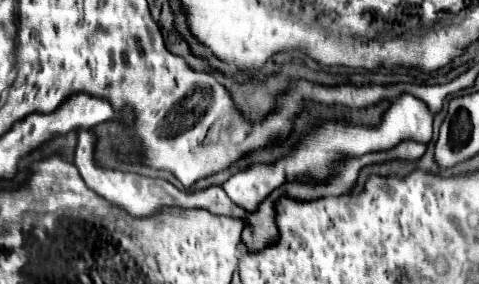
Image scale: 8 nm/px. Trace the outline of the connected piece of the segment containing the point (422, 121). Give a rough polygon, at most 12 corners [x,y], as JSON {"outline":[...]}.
{"outline":[[392,99],[378,127],[326,123],[274,165],[222,187],[256,213],[288,181],[326,183],[348,157],[428,143],[432,115]]}

